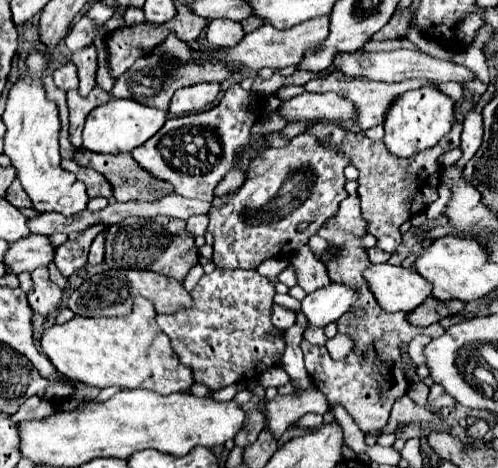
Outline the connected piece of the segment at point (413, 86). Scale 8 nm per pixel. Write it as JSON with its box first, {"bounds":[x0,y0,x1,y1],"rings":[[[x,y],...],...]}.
{"bounds":[305,72,437,128],"rings":[[[331,72],[327,74],[325,78],[315,78],[311,82],[305,84],[305,88],[309,92],[335,92],[347,100],[351,100],[357,108],[359,108],[359,116],[357,116],[357,124],[361,128],[373,128],[373,126],[379,126],[383,124],[385,116],[387,116],[387,108],[391,108],[391,104],[395,102],[395,96],[403,94],[403,92],[409,92],[409,90],[417,90],[421,86],[433,86],[437,88],[437,82],[429,82],[429,80],[403,80],[403,82],[375,82],[375,80],[367,80],[367,78],[349,78],[349,76],[343,76],[341,72]]]}

